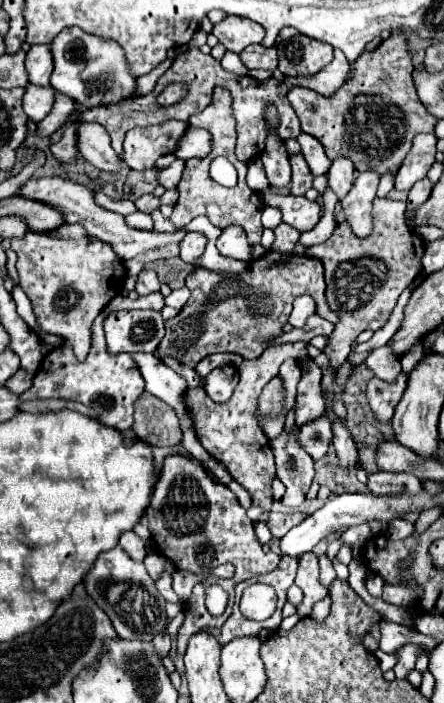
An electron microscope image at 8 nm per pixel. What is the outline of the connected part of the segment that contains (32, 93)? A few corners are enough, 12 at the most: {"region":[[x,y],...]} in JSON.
{"region":[[26,87],[24,113],[42,121],[54,101],[54,89]]}

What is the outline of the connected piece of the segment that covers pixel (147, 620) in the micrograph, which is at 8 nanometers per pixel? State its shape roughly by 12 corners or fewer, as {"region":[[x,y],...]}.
{"region":[[120,547],[98,557],[86,591],[120,639],[152,641],[166,601]]}

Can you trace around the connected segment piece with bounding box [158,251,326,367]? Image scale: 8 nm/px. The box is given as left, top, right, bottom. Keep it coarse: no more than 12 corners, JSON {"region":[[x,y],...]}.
{"region":[[270,251],[246,275],[194,269],[160,355],[256,359],[324,267]]}

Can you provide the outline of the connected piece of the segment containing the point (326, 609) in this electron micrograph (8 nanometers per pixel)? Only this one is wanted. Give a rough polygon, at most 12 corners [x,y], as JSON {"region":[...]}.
{"region":[[324,597],[314,605],[310,617],[318,623],[328,617],[332,597]]}

